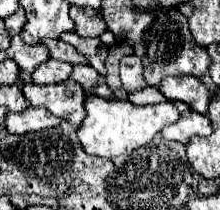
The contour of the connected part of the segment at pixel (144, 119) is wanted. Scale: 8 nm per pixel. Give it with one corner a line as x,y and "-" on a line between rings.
89,95
85,99
85,109
87,109
87,117
77,129
77,139
87,155
103,157
103,159
111,159
147,145
155,133
159,133
163,127
179,119
179,113
175,111
175,105
171,101
139,107
139,105
133,105
131,101
101,99
97,95

